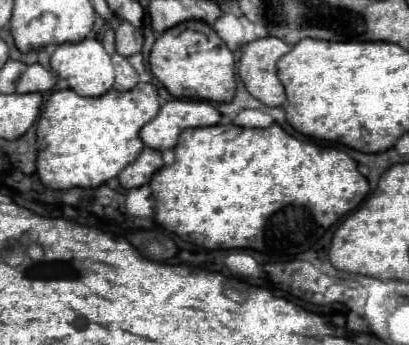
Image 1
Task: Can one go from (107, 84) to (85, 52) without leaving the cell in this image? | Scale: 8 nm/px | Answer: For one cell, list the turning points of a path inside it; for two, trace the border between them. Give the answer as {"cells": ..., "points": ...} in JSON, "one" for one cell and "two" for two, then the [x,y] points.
{"cells":"one","points":[[105,74],[87,64]]}

